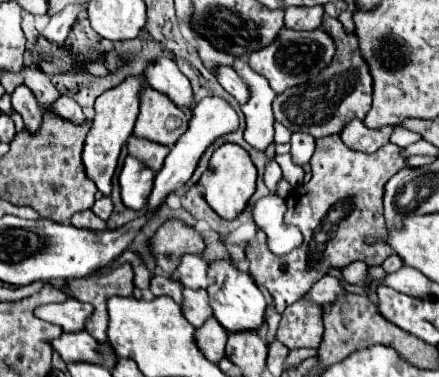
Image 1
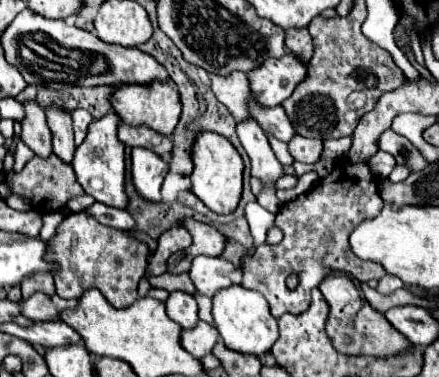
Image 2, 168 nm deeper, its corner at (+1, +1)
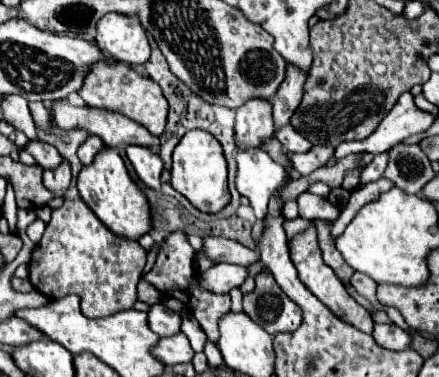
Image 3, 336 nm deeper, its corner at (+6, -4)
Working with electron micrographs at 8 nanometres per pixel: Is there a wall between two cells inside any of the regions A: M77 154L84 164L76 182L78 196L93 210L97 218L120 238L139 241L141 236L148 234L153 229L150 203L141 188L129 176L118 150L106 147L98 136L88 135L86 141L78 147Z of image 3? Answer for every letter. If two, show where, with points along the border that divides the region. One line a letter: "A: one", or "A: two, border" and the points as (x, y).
A: two, border (105, 146), (88, 165), (84, 166)

